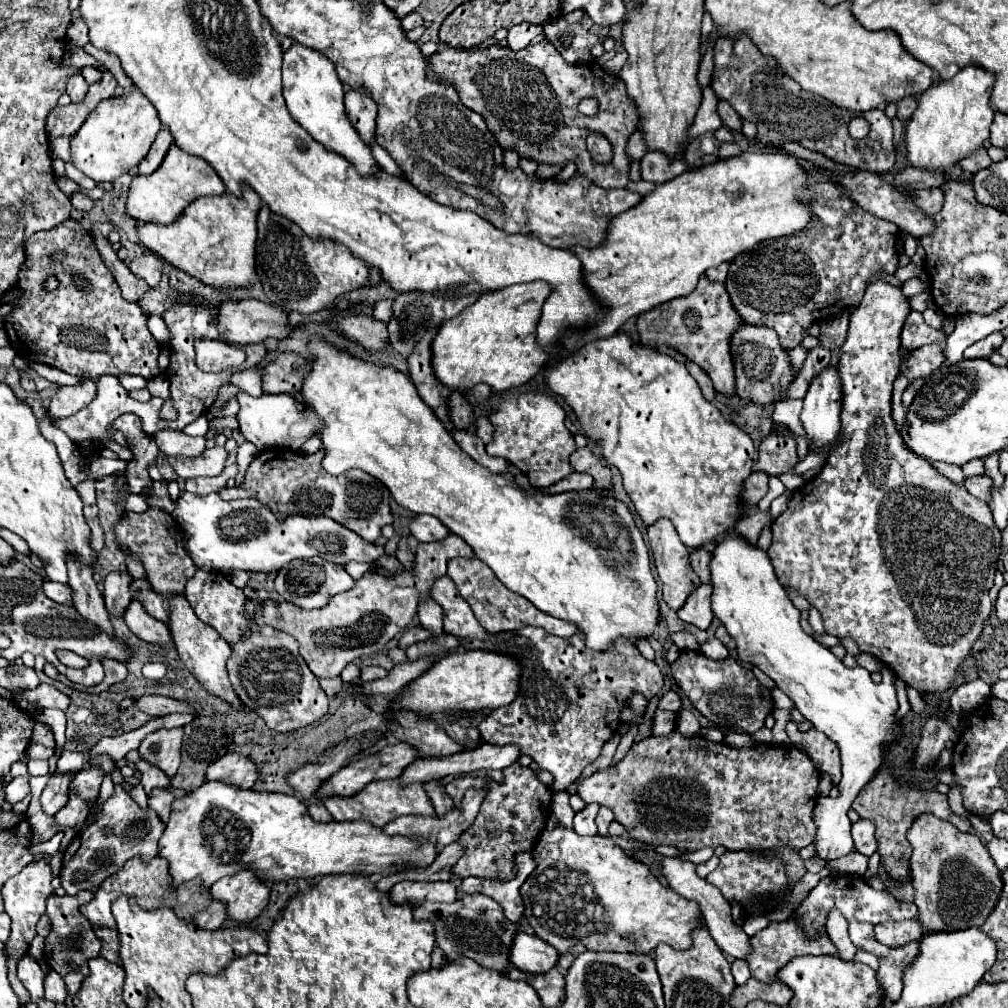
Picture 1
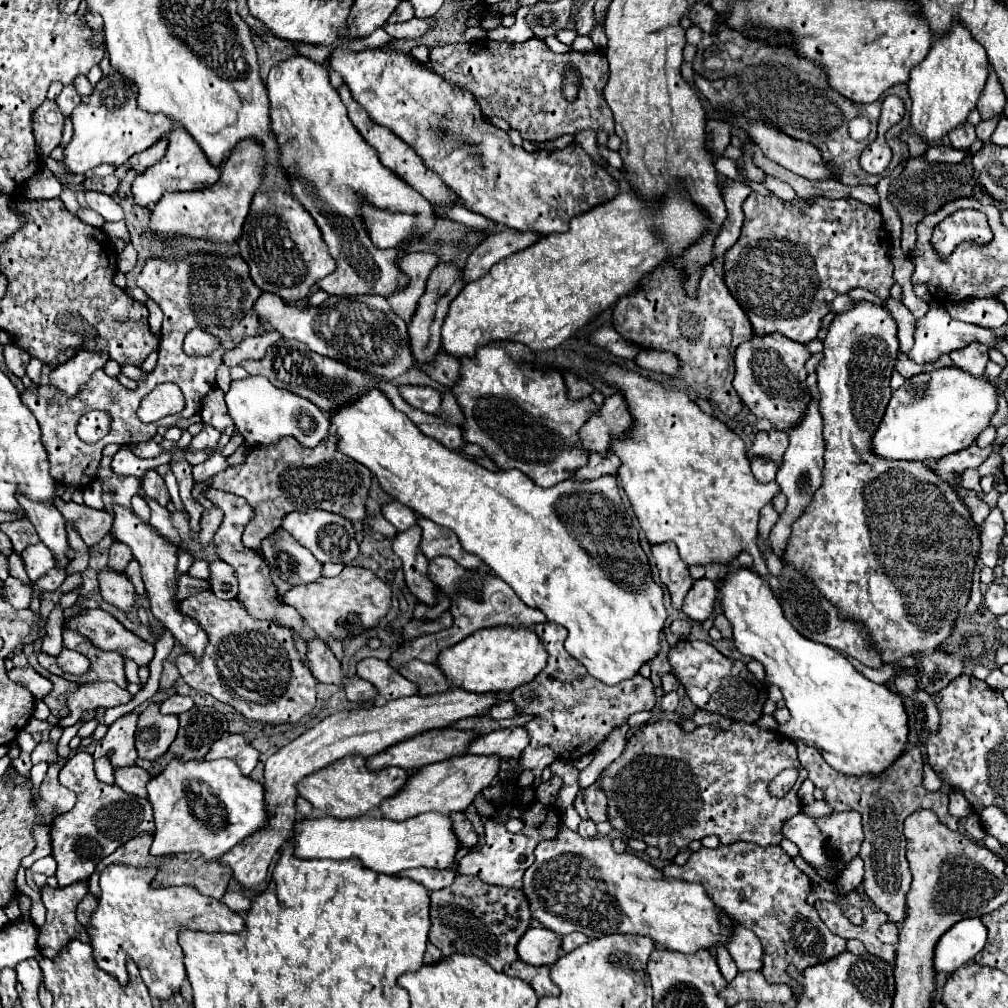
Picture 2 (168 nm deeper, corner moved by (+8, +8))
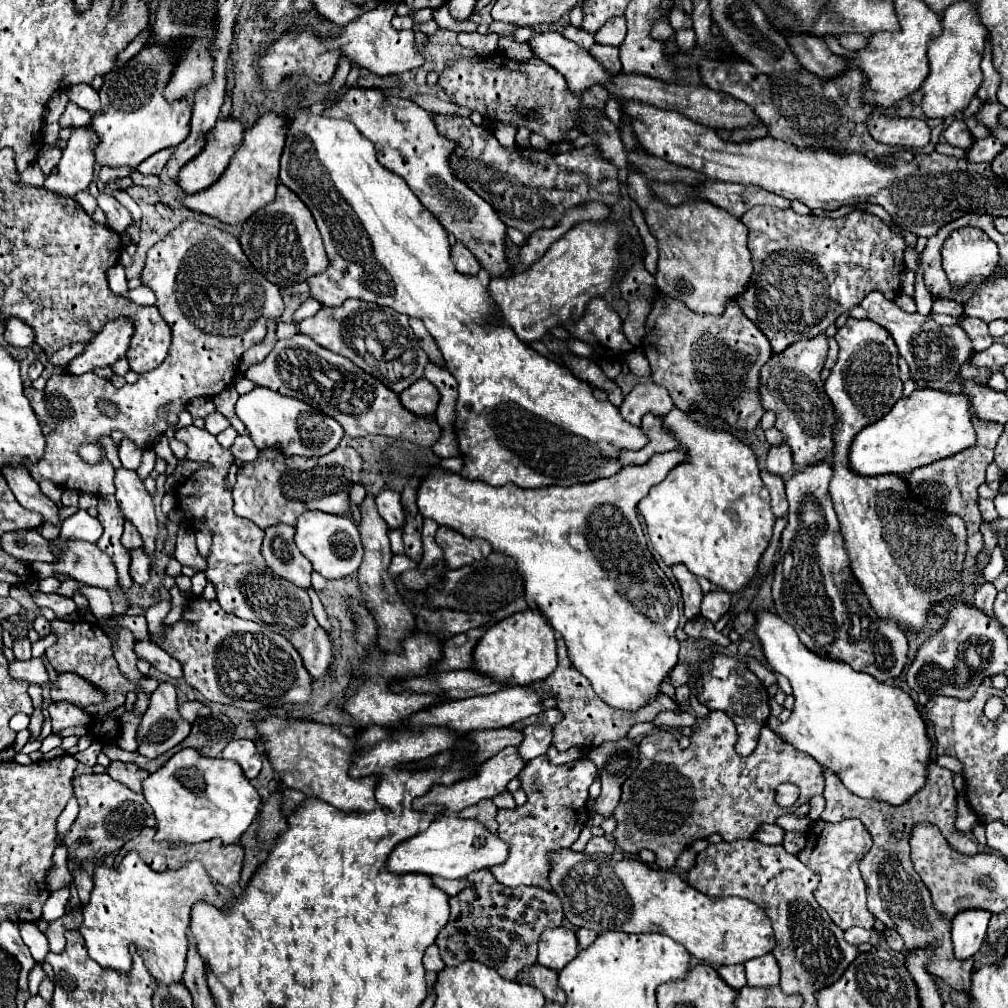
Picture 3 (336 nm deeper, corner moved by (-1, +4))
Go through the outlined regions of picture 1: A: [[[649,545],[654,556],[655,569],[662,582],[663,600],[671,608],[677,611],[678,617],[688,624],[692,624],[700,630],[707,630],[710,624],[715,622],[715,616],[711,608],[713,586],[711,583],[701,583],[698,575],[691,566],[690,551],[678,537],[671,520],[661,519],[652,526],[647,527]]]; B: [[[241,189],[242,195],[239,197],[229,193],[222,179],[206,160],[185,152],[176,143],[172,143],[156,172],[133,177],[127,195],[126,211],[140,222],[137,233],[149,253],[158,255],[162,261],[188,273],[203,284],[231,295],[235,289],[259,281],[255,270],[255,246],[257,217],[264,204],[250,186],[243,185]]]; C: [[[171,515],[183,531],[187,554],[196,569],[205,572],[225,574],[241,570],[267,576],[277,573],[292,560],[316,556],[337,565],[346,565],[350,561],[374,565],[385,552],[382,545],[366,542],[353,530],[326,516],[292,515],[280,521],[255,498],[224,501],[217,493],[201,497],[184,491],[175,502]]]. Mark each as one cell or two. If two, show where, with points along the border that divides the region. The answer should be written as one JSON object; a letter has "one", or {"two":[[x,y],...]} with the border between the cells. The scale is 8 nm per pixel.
{"A":{"two":[[701,583],[687,597],[676,610]]},"B":{"two":[[226,190],[221,194],[195,197],[171,222],[166,224],[154,221],[140,223]]},"C":"one"}

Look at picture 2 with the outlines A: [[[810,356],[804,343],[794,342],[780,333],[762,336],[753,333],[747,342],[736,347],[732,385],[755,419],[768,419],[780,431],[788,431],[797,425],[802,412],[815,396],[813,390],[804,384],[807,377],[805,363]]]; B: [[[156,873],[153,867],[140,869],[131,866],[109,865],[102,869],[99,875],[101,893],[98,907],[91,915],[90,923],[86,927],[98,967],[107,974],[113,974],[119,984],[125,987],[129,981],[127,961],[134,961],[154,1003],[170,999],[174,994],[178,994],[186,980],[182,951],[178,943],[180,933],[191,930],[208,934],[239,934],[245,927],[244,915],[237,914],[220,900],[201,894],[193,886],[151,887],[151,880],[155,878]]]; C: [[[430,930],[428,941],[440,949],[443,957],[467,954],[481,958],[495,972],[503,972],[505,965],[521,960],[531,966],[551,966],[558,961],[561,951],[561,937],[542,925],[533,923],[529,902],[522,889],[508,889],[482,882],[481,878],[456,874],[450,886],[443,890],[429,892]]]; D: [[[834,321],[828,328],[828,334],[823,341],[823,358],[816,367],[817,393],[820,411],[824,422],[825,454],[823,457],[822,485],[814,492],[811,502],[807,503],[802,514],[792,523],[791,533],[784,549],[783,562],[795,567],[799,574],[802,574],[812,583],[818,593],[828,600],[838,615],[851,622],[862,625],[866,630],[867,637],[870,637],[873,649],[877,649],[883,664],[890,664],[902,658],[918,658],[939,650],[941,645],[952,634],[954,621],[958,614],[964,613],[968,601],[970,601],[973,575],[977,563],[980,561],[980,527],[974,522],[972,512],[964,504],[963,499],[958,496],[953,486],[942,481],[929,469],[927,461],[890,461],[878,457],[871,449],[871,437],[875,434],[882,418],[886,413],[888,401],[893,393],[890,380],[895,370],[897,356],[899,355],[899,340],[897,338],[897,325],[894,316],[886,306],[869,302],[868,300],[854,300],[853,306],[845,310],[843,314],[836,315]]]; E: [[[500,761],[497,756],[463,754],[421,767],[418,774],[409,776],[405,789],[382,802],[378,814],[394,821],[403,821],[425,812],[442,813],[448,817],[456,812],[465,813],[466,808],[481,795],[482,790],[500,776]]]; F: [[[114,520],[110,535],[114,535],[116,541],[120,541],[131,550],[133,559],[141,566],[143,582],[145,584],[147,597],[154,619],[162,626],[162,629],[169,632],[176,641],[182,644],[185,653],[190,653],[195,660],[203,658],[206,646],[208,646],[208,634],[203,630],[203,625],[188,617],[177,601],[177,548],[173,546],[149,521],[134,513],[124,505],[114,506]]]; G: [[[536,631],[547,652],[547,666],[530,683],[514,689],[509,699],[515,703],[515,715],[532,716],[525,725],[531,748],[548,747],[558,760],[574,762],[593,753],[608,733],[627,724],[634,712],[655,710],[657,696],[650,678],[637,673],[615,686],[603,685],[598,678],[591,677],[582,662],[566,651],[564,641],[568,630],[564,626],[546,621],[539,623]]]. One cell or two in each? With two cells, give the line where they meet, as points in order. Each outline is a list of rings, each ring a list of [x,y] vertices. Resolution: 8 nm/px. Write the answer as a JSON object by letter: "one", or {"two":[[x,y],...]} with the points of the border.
{"A":"one","B":"one","C":{"two":[[532,922],[516,942],[515,952],[518,958]]},"D":"one","E":"one","F":"one","G":"one"}

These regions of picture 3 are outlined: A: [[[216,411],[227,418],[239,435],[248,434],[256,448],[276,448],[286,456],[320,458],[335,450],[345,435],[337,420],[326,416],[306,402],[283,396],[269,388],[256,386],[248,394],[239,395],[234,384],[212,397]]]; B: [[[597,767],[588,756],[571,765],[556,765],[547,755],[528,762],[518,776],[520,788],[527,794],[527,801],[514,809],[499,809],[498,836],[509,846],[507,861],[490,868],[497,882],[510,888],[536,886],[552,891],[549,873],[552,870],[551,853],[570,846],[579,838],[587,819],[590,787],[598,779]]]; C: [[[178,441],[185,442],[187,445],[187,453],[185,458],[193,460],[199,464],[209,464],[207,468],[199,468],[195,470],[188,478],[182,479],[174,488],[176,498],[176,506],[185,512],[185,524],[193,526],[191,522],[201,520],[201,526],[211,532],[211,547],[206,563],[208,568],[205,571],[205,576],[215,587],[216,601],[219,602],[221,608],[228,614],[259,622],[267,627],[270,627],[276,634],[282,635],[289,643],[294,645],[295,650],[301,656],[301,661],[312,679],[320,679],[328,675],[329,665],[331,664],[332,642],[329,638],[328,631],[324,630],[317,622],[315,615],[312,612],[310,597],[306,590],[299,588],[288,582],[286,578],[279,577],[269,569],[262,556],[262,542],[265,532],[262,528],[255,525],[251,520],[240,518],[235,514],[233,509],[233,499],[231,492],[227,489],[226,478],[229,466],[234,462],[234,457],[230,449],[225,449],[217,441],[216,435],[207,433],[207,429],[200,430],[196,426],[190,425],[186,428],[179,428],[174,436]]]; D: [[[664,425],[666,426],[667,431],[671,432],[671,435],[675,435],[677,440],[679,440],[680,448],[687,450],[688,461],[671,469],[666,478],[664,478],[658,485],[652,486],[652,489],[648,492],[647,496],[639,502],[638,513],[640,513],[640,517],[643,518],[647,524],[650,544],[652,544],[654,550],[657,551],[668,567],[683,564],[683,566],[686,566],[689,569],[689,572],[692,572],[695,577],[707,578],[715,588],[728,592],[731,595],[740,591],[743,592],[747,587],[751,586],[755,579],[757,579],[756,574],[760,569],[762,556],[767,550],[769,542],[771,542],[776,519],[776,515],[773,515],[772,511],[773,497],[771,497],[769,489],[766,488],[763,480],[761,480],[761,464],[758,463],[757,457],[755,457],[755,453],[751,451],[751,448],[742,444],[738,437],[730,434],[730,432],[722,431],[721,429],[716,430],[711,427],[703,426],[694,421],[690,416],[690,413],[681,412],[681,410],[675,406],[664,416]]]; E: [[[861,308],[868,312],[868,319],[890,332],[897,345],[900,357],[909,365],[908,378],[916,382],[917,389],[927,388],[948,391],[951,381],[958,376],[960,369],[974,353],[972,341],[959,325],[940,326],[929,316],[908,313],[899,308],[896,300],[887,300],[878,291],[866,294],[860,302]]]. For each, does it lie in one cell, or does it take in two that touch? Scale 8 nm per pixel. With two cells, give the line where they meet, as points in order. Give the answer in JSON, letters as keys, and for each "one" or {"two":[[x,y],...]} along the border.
{"A":{"two":[[240,395],[235,402],[235,412],[247,433]]},"B":"one","C":"one","D":"one","E":"one"}

